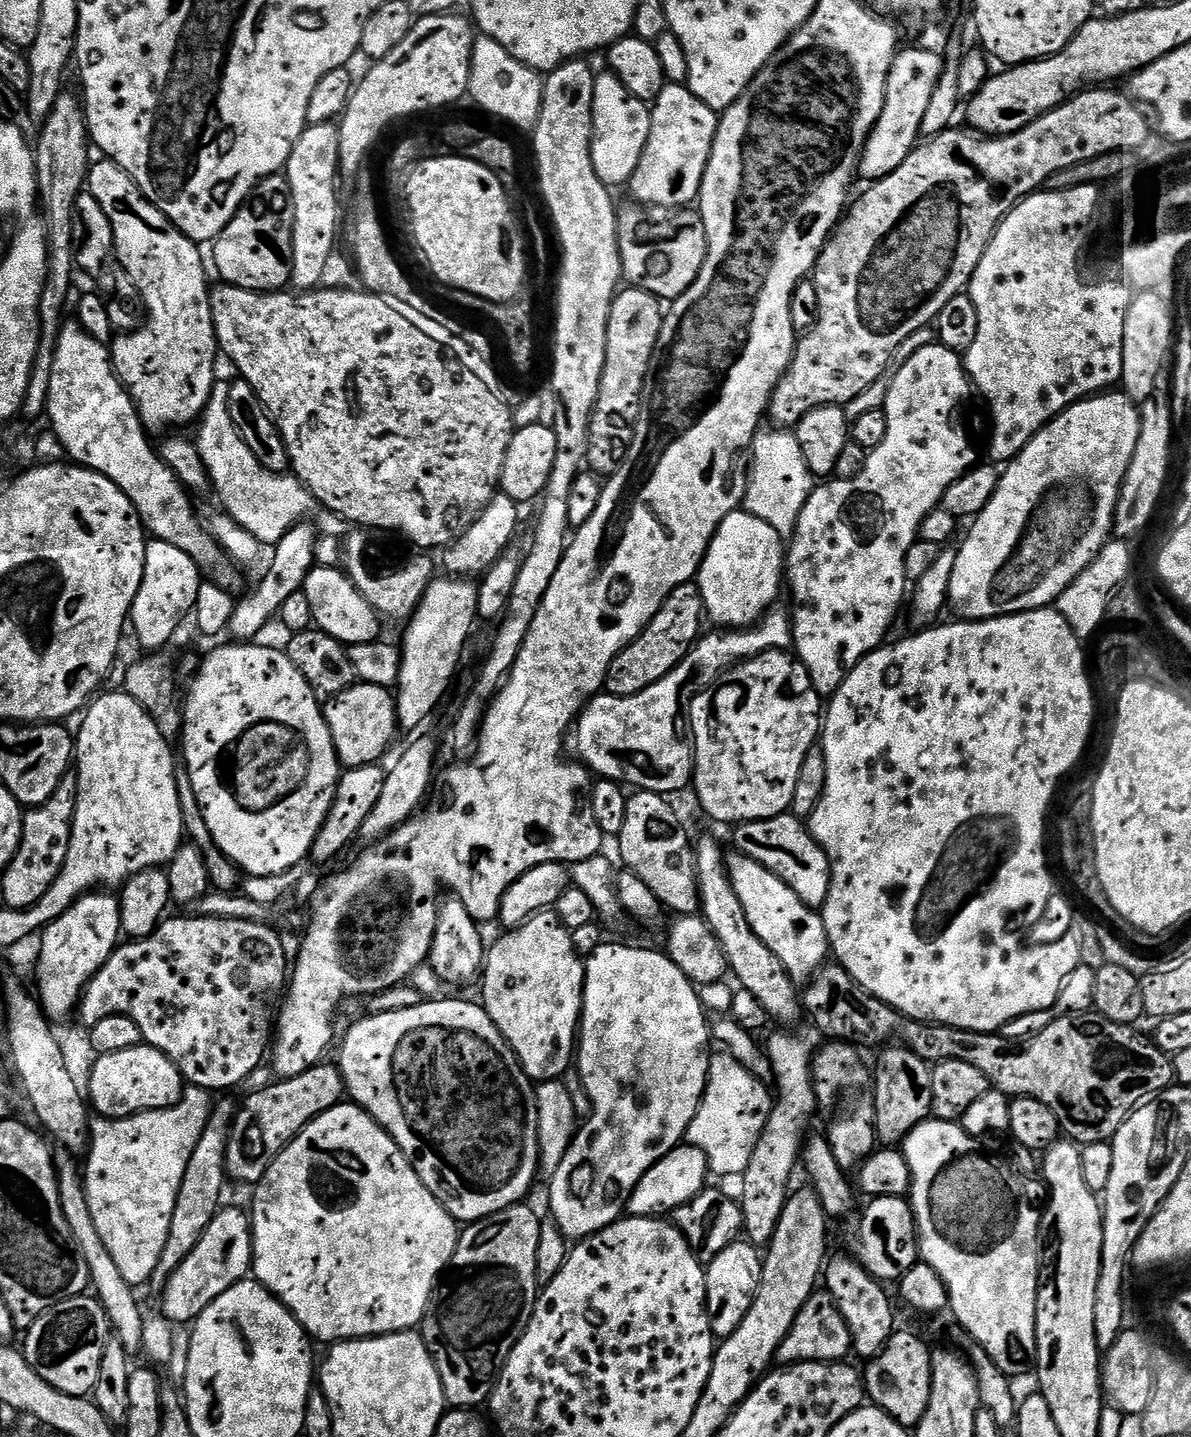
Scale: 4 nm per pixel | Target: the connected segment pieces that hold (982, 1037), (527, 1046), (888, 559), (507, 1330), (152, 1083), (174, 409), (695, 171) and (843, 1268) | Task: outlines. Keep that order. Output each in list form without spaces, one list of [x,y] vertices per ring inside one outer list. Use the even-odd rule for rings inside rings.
[[[835,962],[825,963],[820,967],[816,975],[812,977],[810,983],[803,989],[802,992],[802,1008],[809,1016],[811,1023],[820,1031],[821,1037],[827,1038],[832,1042],[843,1042],[853,1046],[865,1046],[864,1044],[880,1044],[879,1046],[887,1045],[897,1036],[901,1045],[907,1046],[914,1054],[918,1054],[918,1058],[929,1062],[939,1062],[942,1060],[961,1060],[962,1062],[970,1062],[974,1066],[978,1066],[978,1070],[982,1070],[982,1074],[986,1074],[989,1085],[995,1091],[1003,1092],[1009,1098],[1019,1098],[1022,1096],[1029,1096],[1038,1102],[1042,1102],[1046,1106],[1050,1106],[1050,1110],[1054,1110],[1054,1114],[1060,1123],[1061,1133],[1067,1139],[1075,1142],[1077,1145],[1083,1146],[1085,1144],[1093,1144],[1094,1142],[1102,1142],[1103,1140],[1111,1141],[1119,1130],[1130,1117],[1132,1113],[1142,1104],[1148,1103],[1149,1100],[1156,1099],[1161,1092],[1173,1087],[1174,1084],[1174,1060],[1169,1053],[1164,1052],[1156,1045],[1151,1039],[1148,1040],[1142,1033],[1136,1032],[1137,1030],[1131,1024],[1119,1024],[1118,1022],[1110,1022],[1107,1018],[1097,1014],[1095,1011],[1091,1012],[1078,1012],[1075,1014],[1060,1014],[1057,1015],[1057,1020],[1052,1020],[1045,1026],[1041,1032],[1036,1032],[1033,1036],[1028,1036],[1025,1040],[1007,1040],[1004,1034],[989,1034],[986,1032],[971,1032],[970,1030],[962,1030],[961,1028],[951,1028],[945,1024],[928,1024],[925,1020],[910,1020],[900,1015],[892,1009],[889,1004],[883,1004],[882,1001],[874,994],[870,994],[858,982],[854,982],[852,975],[839,964]]]
[[[555,911],[537,912],[519,928],[503,933],[505,936],[496,945],[489,947],[482,969],[484,1000],[482,1006],[486,1014],[498,1026],[502,1038],[514,1050],[522,1070],[534,1082],[560,1080],[568,1067],[573,1067],[574,1053],[578,1048],[580,1014],[584,1010],[584,969],[585,961],[576,951],[572,933],[556,917]]]
[[[939,342],[924,344],[896,373],[894,372],[891,373],[888,380],[888,393],[883,406],[886,414],[886,438],[882,441],[882,446],[869,452],[866,466],[862,470],[862,474],[858,474],[858,478],[853,480],[832,478],[821,483],[824,484],[821,488],[820,485],[813,487],[806,506],[802,506],[802,514],[798,518],[796,529],[793,530],[790,543],[786,548],[786,588],[787,591],[788,588],[792,591],[790,615],[794,652],[806,666],[813,690],[819,692],[824,698],[831,698],[840,689],[842,682],[850,674],[850,670],[854,670],[854,666],[858,666],[858,662],[862,662],[862,658],[866,658],[874,649],[881,647],[889,639],[888,631],[891,630],[892,623],[895,622],[896,615],[900,612],[900,607],[903,604],[905,607],[906,604],[906,593],[910,588],[910,581],[906,574],[906,554],[910,554],[910,546],[916,544],[922,522],[926,522],[926,518],[935,508],[943,505],[946,490],[950,490],[950,486],[954,486],[954,482],[958,482],[958,478],[962,478],[978,463],[976,452],[972,449],[972,444],[968,441],[963,426],[960,425],[960,407],[968,400],[968,388],[970,392],[968,372],[964,368],[961,353],[948,349]]]
[[[521,1202],[498,1214],[490,1214],[484,1220],[469,1223],[465,1227],[468,1229],[459,1233],[452,1263],[437,1284],[428,1313],[422,1321],[422,1335],[442,1378],[444,1399],[453,1409],[476,1410],[479,1404],[489,1403],[496,1379],[506,1366],[514,1346],[522,1338],[526,1326],[530,1326],[538,1295],[536,1255],[541,1217],[526,1205]]]
[[[141,1046],[130,1050],[118,1050],[118,1054],[97,1055],[95,1059],[96,1061],[92,1064],[92,1073],[88,1076],[88,1088],[86,1084],[86,1096],[91,1107],[95,1111],[97,1108],[104,1118],[123,1118],[136,1116],[139,1112],[172,1108],[184,1098],[186,1091],[184,1075],[178,1070],[176,1063],[166,1058],[166,1054],[162,1054],[157,1048]]]
[[[100,158],[97,164],[95,161],[89,167],[86,191],[98,198],[102,210],[106,210],[106,218],[110,218],[110,226],[116,239],[115,259],[119,267],[132,279],[137,293],[141,297],[144,295],[143,311],[146,313],[146,319],[136,331],[117,335],[111,341],[112,367],[116,369],[116,376],[124,383],[126,391],[131,394],[140,421],[149,433],[184,430],[187,424],[195,425],[204,415],[204,407],[208,404],[212,388],[218,382],[218,345],[212,317],[208,272],[204,269],[204,256],[200,253],[203,251],[196,241],[186,238],[169,222],[166,214],[162,214],[162,210],[155,208],[144,197],[134,178],[130,178],[130,174],[126,174],[126,170],[122,170],[122,166],[118,166],[114,161]]]
[[[665,83],[662,94],[651,105],[652,121],[650,122],[650,138],[646,142],[646,150],[642,150],[642,158],[634,170],[630,181],[632,196],[640,204],[649,204],[656,210],[684,210],[697,203],[702,186],[702,178],[706,174],[708,159],[714,146],[718,114],[706,102],[702,102],[689,88],[683,84]]]
[[[833,1255],[827,1261],[826,1267],[822,1273],[822,1284],[826,1291],[832,1296],[832,1303],[836,1305],[836,1309],[842,1314],[842,1318],[846,1318],[846,1326],[852,1335],[852,1352],[860,1355],[864,1362],[874,1359],[885,1346],[888,1345],[888,1339],[891,1338],[893,1332],[897,1331],[896,1316],[892,1313],[892,1300],[888,1297],[888,1292],[881,1281],[876,1280],[861,1266],[860,1261],[848,1256]]]

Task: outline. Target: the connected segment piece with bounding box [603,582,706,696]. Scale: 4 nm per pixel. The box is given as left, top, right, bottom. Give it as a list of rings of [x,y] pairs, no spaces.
[[[699,583],[678,586],[678,590],[664,599],[658,614],[654,614],[635,642],[614,658],[603,691],[609,696],[637,696],[642,690],[654,686],[654,682],[666,678],[666,674],[680,665],[682,658],[686,658],[692,645],[700,639],[703,624],[706,624],[706,613]]]

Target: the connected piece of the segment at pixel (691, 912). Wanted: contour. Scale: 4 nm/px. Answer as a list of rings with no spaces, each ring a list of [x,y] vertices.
[[[637,791],[628,796],[626,806],[626,822],[622,826],[618,837],[620,843],[620,856],[624,859],[623,867],[629,872],[638,874],[650,890],[654,890],[654,898],[665,909],[668,908],[676,916],[695,916],[700,912],[700,887],[696,877],[696,853],[693,841],[688,841],[688,832],[680,825],[676,812],[667,804],[665,797],[658,792]]]

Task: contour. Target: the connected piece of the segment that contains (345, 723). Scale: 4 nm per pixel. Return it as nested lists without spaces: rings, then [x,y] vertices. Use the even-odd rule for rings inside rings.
[[[357,682],[342,690],[342,694],[331,697],[323,709],[326,726],[330,726],[330,738],[334,738],[334,750],[345,769],[383,761],[398,733],[396,697],[389,689]]]

